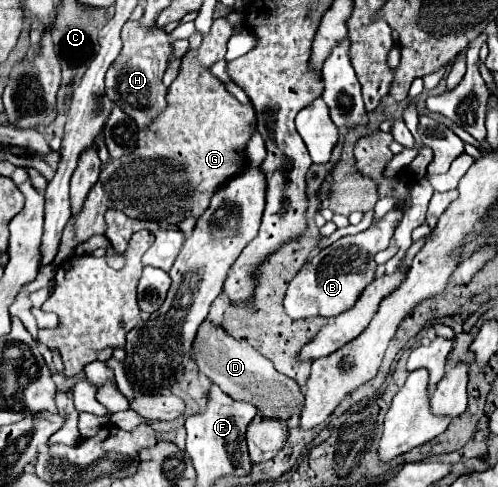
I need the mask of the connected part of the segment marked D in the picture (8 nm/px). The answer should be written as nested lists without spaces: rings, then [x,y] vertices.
[[[208,321],[202,323],[194,339],[192,357],[196,359],[200,373],[204,373],[212,383],[222,387],[222,391],[228,393],[232,399],[254,405],[264,417],[280,421],[300,417],[300,411],[304,407],[302,387],[294,379],[278,373],[274,365],[254,347],[250,347],[244,341],[232,339],[218,325],[212,325]]]

